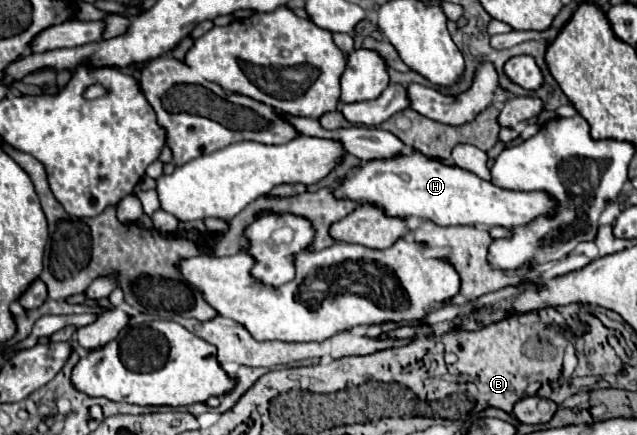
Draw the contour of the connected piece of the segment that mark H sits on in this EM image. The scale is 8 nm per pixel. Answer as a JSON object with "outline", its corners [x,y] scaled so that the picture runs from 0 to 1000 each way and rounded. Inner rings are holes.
{"outline":[[[655,345],[630,354],[617,368],[573,372],[567,386],[557,391],[557,400],[545,405],[542,418],[526,432],[526,441],[529,455],[592,469],[611,497],[664,497],[667,506],[680,506],[689,520],[733,515],[758,524],[815,524],[843,506],[846,497],[862,501],[874,492],[874,460],[859,441],[790,437],[721,382],[695,382],[692,372],[670,363]]]}

